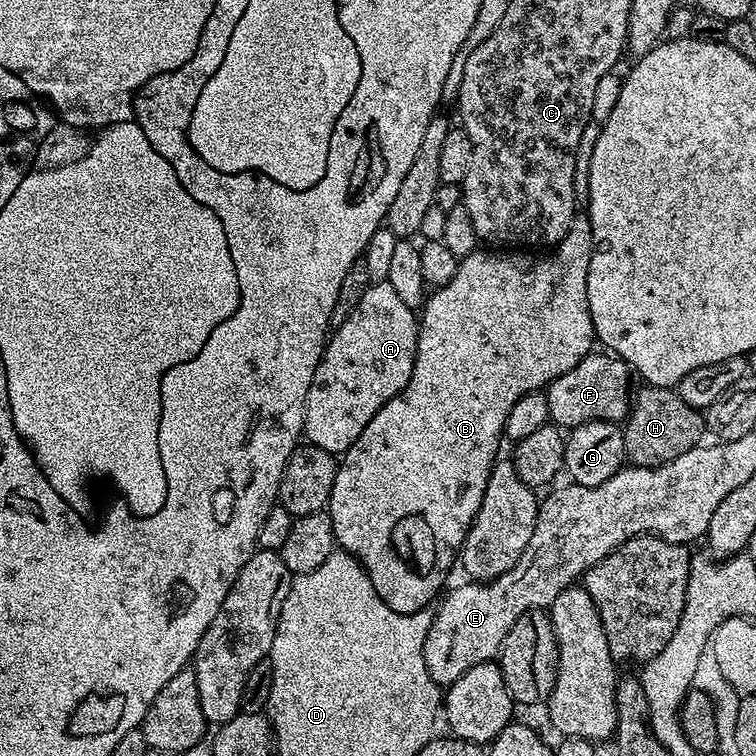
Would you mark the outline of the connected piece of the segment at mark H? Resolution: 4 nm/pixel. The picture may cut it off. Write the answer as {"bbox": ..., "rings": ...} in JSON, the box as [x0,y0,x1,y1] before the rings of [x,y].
{"bbox":[622,386,706,468],"rings":[[[644,386],[641,387],[641,389],[641,392],[637,391],[635,395],[633,395],[631,405],[628,409],[628,418],[627,420],[623,421],[622,424],[624,429],[624,454],[629,465],[638,468],[657,468],[666,462],[674,462],[674,458],[678,458],[678,454],[686,454],[686,450],[697,447],[697,445],[701,443],[700,435],[705,435],[706,432],[706,425],[704,423],[704,417],[702,415],[701,409],[686,406],[686,402],[682,402],[680,395],[671,388],[654,388],[651,386]]]}

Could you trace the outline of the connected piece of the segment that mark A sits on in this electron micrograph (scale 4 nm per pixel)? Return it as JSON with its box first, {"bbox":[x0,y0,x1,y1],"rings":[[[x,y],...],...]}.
{"bbox":[304,282,419,454],"rings":[[[387,282],[369,283],[346,322],[327,337],[304,407],[307,443],[343,454],[366,430],[370,418],[410,382],[419,333],[417,313],[399,300],[394,286]]]}

